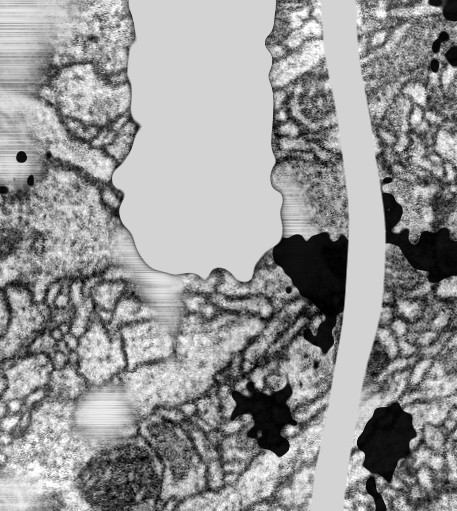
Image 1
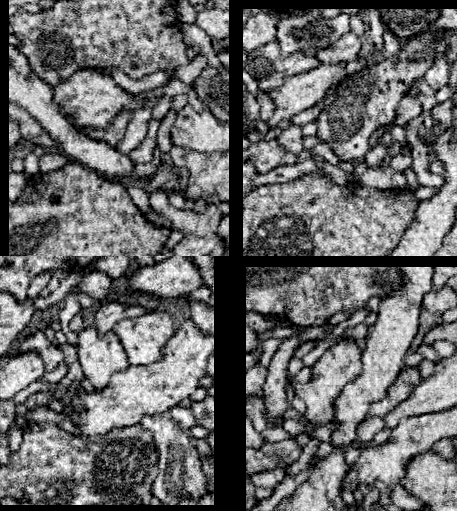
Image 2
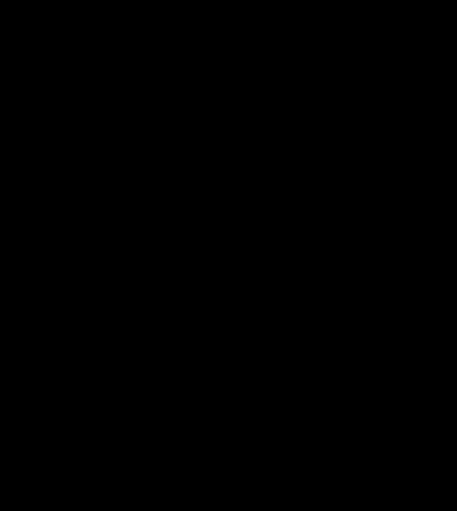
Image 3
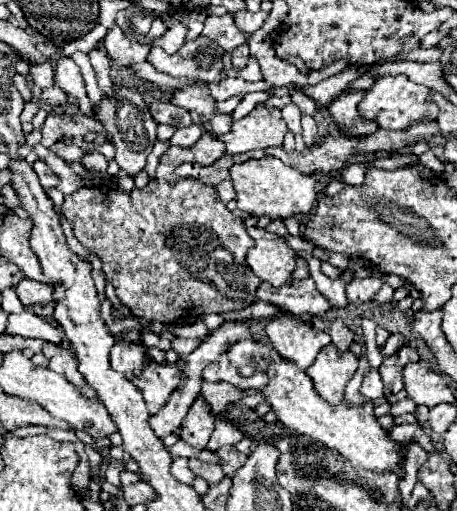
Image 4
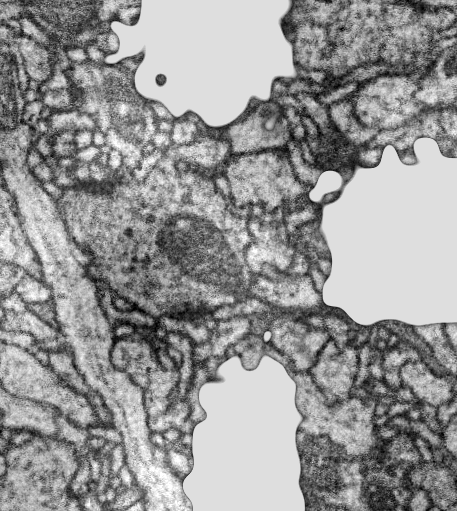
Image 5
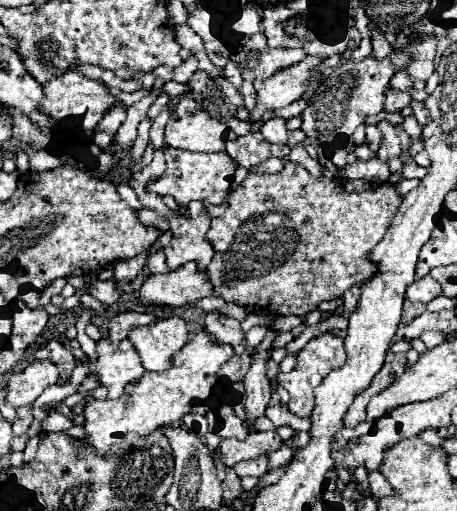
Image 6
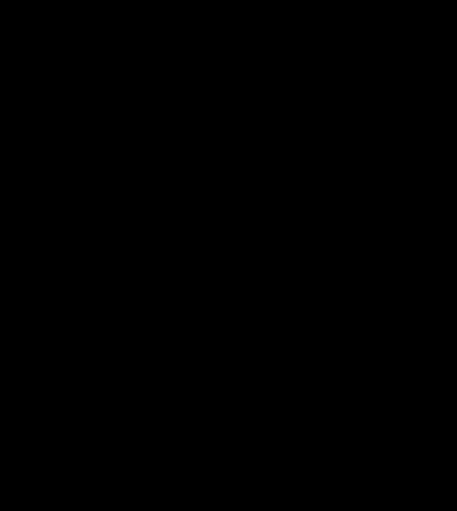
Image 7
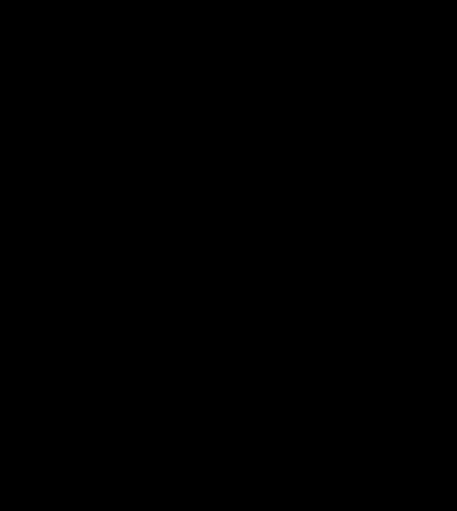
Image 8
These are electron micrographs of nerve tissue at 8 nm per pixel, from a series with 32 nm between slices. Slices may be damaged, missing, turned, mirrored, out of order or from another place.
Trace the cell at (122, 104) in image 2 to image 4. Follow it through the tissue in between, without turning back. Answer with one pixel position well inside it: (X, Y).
(394, 102)

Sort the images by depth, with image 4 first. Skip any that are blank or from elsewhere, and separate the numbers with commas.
4, 5, 6, 2, 1

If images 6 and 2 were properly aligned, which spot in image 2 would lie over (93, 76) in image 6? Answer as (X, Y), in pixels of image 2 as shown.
(102, 76)

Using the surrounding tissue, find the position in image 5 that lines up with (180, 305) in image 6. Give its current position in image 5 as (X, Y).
(276, 305)

